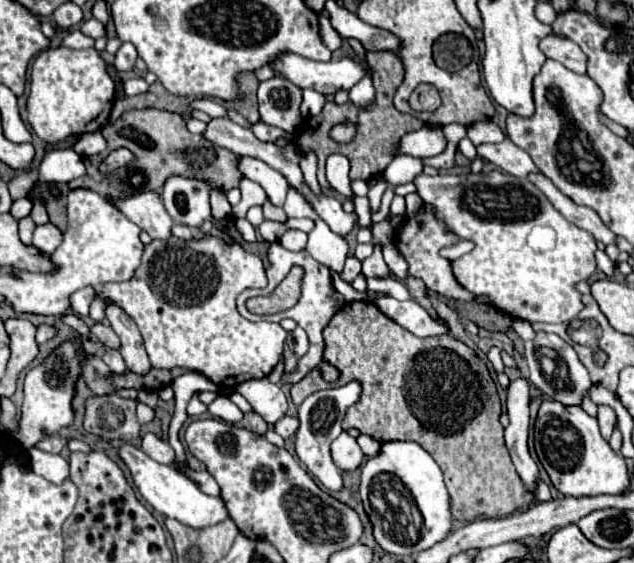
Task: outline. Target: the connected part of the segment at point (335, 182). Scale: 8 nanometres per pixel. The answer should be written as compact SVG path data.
M330 154L326 160L326 178L330 182L330 186L340 192L346 198L354 198L354 192L350 188L350 162L346 156L342 154Z

